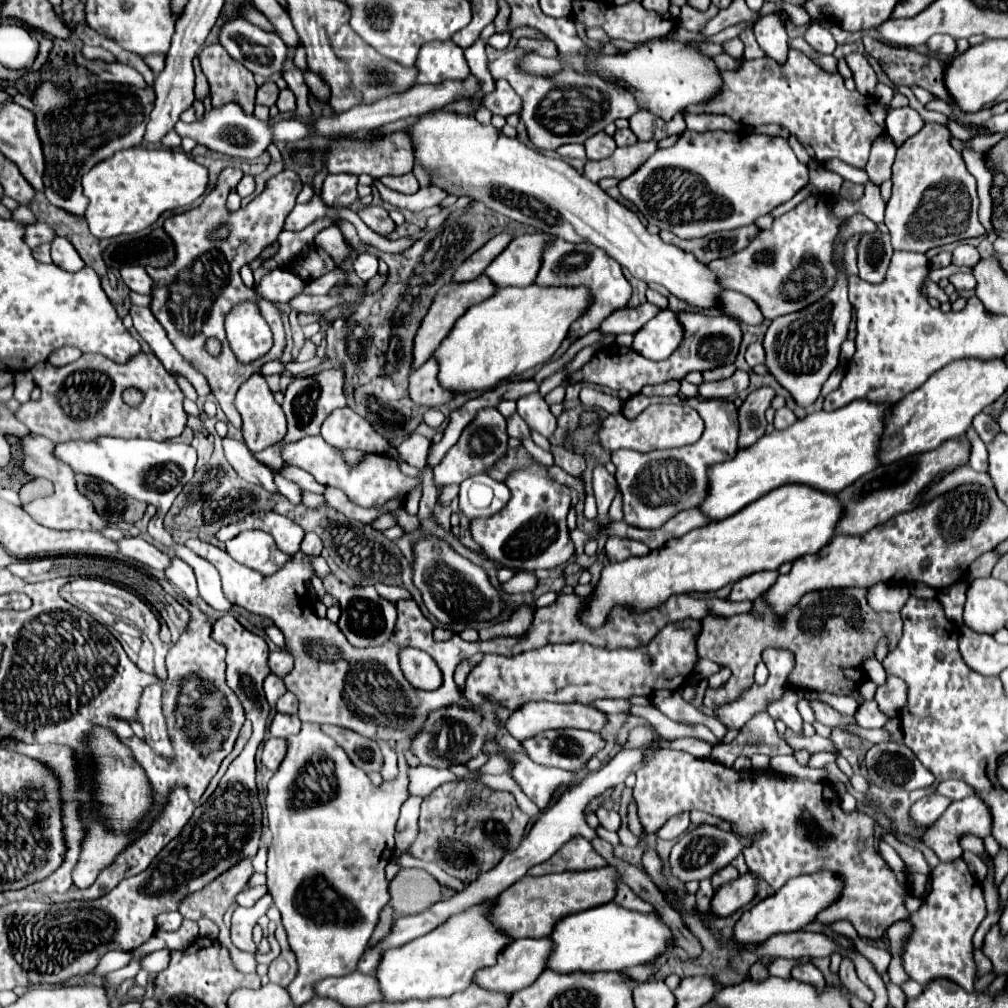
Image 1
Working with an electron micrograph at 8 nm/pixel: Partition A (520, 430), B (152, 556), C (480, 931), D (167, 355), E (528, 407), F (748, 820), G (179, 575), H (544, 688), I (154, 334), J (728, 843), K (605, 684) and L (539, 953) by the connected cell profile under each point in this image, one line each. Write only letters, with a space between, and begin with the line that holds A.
A
B
C
D I
E
F
G
H K
J
L

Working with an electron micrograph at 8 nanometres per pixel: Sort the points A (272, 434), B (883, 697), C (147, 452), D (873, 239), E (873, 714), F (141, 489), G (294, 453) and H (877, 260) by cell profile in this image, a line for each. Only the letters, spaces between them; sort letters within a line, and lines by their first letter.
A
B
C F
D H
E
G

